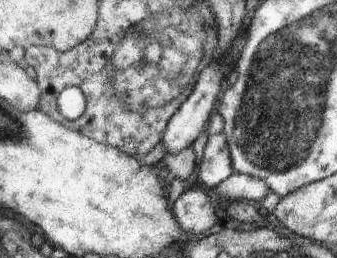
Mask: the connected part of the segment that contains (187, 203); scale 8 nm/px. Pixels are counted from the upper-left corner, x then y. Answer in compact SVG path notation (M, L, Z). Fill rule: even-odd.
M199 185L184 191L171 209L182 230L192 234L204 235L219 222L210 197Z

